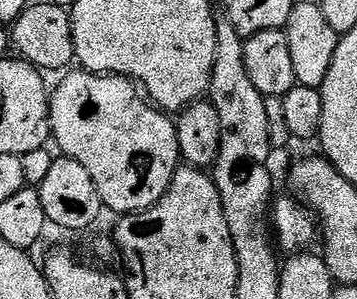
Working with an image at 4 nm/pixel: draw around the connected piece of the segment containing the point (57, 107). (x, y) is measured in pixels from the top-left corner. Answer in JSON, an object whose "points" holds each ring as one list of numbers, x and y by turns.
{"points":[[73,71,60,77,49,98,49,130,52,143,57,143,56,151,79,162,91,174,108,211,128,214,155,206,167,194,167,186,182,163,176,123,146,99,134,81]]}

